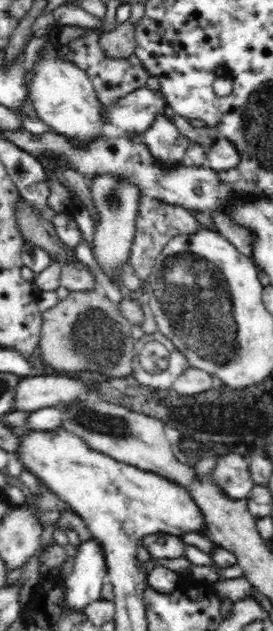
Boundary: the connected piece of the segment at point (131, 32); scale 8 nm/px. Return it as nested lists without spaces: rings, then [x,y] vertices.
[[[133,22],[118,23],[114,30],[104,32],[100,36],[99,45],[103,47],[107,57],[113,59],[126,59],[135,50],[135,30]]]

